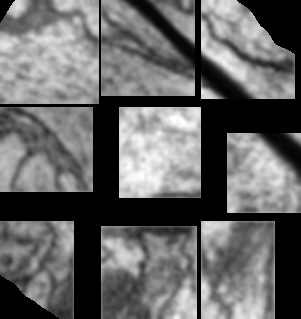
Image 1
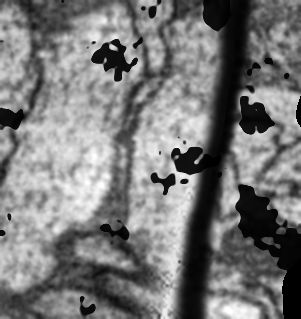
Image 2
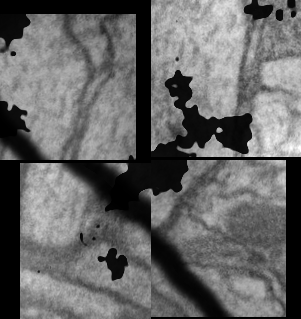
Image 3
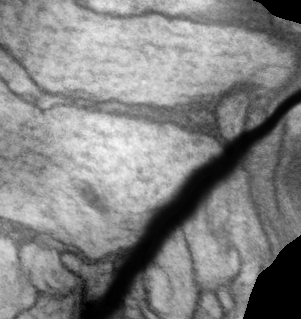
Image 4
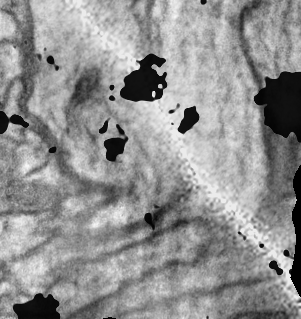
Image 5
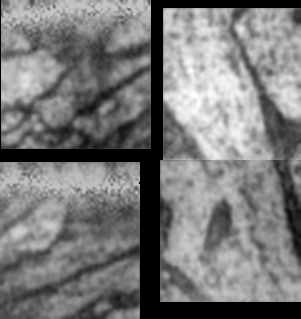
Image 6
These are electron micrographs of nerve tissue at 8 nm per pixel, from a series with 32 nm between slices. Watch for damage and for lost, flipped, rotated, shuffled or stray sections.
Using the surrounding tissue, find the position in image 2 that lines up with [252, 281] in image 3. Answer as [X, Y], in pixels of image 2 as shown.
[245, 306]

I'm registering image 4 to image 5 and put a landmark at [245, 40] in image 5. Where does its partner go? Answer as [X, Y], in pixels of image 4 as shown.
[107, 12]

